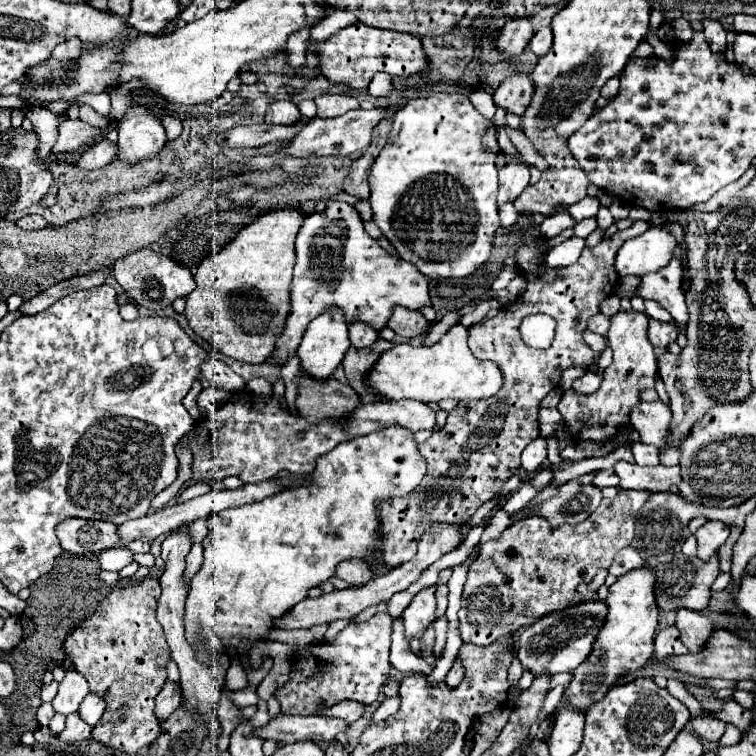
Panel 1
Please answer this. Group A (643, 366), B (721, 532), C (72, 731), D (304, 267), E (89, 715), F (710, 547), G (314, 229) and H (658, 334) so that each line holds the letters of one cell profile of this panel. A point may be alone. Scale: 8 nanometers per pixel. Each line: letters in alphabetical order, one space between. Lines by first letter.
A
B F
C
D G
E
H

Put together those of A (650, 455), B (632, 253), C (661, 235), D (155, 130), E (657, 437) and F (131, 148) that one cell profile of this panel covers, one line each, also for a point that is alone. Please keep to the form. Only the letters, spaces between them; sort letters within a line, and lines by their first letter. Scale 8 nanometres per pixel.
A
B C
D F
E

